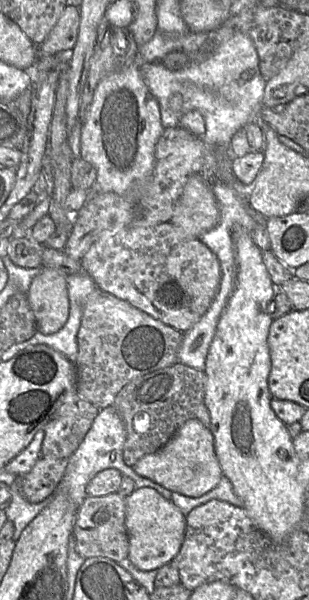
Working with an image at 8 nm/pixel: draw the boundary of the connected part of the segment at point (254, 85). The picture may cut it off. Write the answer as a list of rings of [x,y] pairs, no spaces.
[[[234,31],[231,35],[224,37],[208,58],[183,69],[171,71],[161,62],[145,64],[145,67],[144,81],[159,103],[164,128],[179,126],[183,115],[192,110],[199,111],[206,124],[203,139],[211,154],[214,154],[214,150],[219,146],[230,148],[233,135],[243,126],[250,123],[257,123],[261,127],[268,125],[261,119],[262,98],[267,80],[260,73],[259,57],[253,41],[240,31]]]

